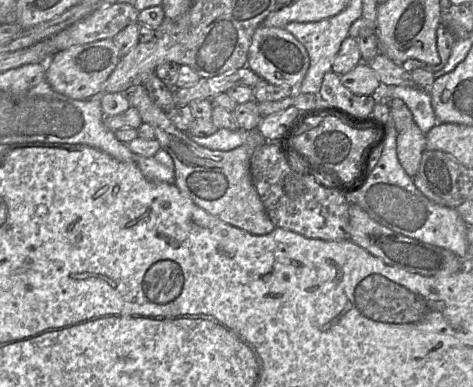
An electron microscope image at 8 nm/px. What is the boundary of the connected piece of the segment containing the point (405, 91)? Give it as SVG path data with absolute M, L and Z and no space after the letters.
M383 85L377 94L377 97L378 101L388 102L389 107L391 99L402 99L411 111L414 122L425 136L435 125L438 124L432 107L429 89Z

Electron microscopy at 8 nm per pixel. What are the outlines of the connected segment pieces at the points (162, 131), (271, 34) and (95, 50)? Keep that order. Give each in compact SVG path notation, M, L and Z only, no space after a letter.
M144 84L131 87L125 94L129 97L131 106L139 111L142 121L153 127L161 148L171 155L174 161L174 184L184 196L209 214L250 234L266 235L276 228L251 177L251 156L257 147L267 141L259 131L247 131L250 133L248 141L233 150L210 150L197 145L189 134L177 129L164 110L154 103Z
M260 25L254 32L248 52L247 67L266 82L298 88L309 68L306 48L284 28Z
M112 38L102 39L81 45L74 45L64 50L55 52L46 62L46 79L49 85L58 93L69 98L82 100L93 96L99 96L103 93L103 84L106 82L110 74L116 68L118 62L122 58L114 40Z

